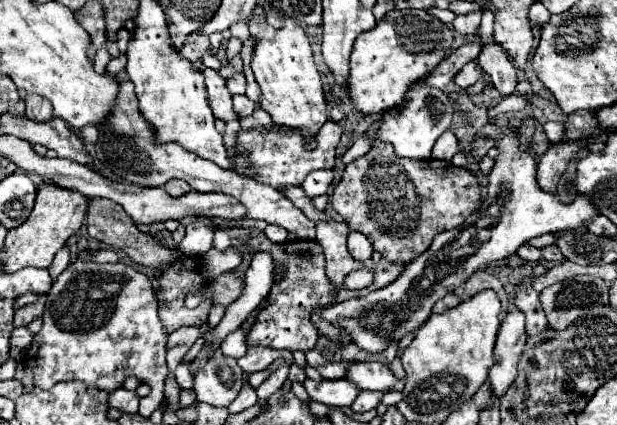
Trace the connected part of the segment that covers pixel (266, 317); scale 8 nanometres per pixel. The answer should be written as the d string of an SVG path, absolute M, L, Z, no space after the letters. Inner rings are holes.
M258 227L250 229L250 237L246 241L250 253L266 251L274 259L274 267L282 269L282 277L274 281L264 309L258 313L256 321L268 321L268 347L284 349L284 351L310 351L316 345L318 331L310 323L310 309L334 303L336 287L330 283L326 275L326 263L322 255L322 245L318 241L288 241L288 243L272 243Z

